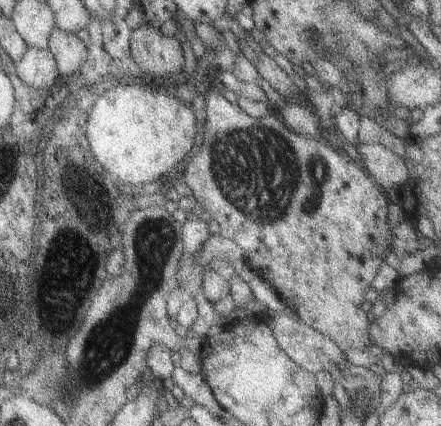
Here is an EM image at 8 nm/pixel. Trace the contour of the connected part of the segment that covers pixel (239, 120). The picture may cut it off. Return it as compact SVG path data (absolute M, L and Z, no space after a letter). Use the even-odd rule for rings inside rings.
M211 76L202 83L203 106L205 110L203 136L201 145L197 149L195 155L189 157L185 169L182 171L181 177L184 183L191 189L191 199L195 199L196 205L201 206L204 211L210 215L210 219L219 225L218 234L221 237L231 239L237 247L244 253L243 260L246 265L260 279L269 281L275 288L278 297L286 304L286 307L298 316L306 326L312 327L321 335L326 335L341 351L346 349L364 350L369 343L369 335L367 335L367 327L369 322L365 316L365 312L361 309L365 292L369 289L373 277L384 259L385 251L387 251L387 197L385 193L378 187L376 182L366 173L359 162L347 159L345 151L339 153L331 147L323 144L320 139L308 135L295 133L279 120L276 114L270 109L267 115L255 118L247 115L237 104L227 102L221 94L220 87L213 83Z

